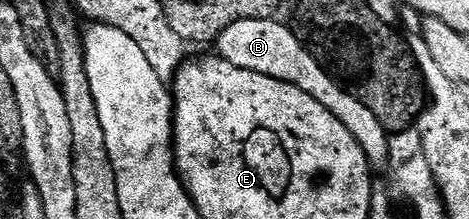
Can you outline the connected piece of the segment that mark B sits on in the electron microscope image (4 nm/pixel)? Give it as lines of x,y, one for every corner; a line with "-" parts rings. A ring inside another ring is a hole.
276,18
243,20
234,22
234,26
226,26
226,30
222,30
220,37
214,41
215,55
242,70
254,70
258,74
266,74
270,78
278,78
285,80
288,84
298,86
306,94
310,94
310,98
322,102
322,106
326,106
326,110
330,110
330,114
334,114
334,118
338,118
338,122
342,122
342,126
346,126
346,130
354,134
369,164
383,165
388,158
389,133
376,121
374,114
370,114
370,110
366,110
366,106
358,102
358,98
344,91
325,72
324,67
300,45
300,40
291,27
287,23
279,24
278,21
279,19

